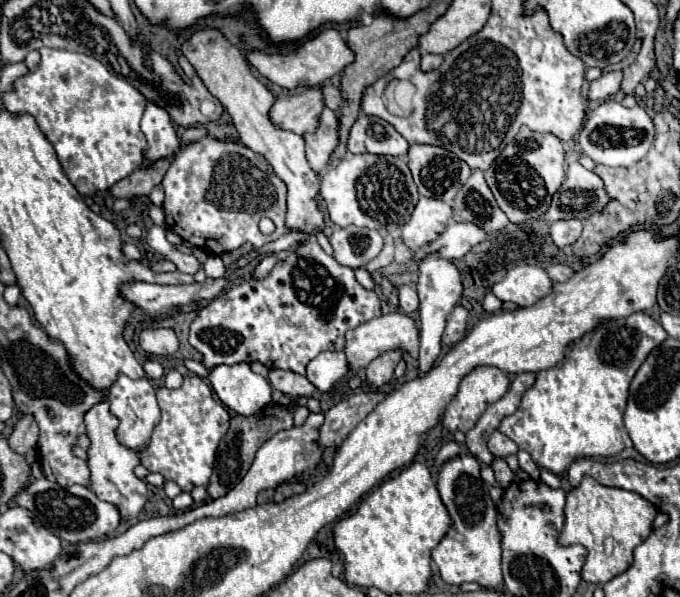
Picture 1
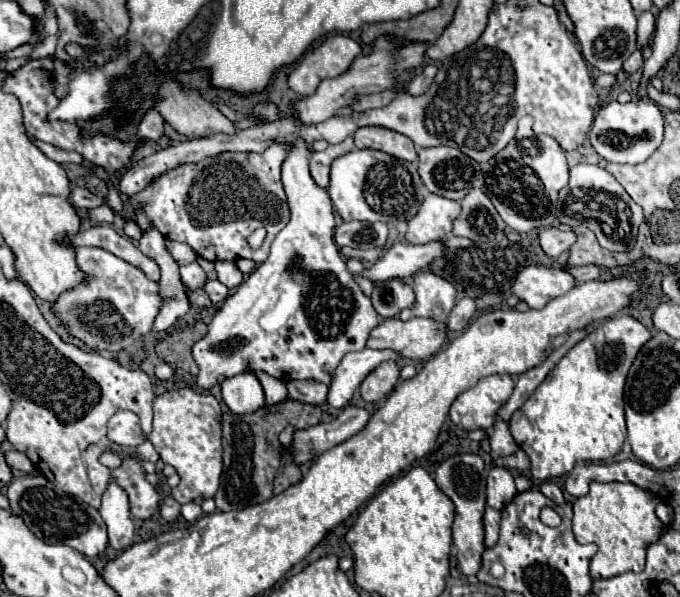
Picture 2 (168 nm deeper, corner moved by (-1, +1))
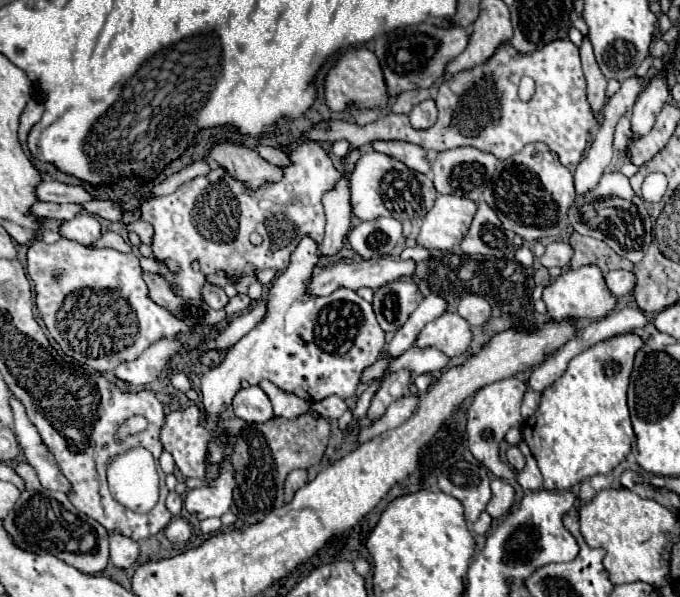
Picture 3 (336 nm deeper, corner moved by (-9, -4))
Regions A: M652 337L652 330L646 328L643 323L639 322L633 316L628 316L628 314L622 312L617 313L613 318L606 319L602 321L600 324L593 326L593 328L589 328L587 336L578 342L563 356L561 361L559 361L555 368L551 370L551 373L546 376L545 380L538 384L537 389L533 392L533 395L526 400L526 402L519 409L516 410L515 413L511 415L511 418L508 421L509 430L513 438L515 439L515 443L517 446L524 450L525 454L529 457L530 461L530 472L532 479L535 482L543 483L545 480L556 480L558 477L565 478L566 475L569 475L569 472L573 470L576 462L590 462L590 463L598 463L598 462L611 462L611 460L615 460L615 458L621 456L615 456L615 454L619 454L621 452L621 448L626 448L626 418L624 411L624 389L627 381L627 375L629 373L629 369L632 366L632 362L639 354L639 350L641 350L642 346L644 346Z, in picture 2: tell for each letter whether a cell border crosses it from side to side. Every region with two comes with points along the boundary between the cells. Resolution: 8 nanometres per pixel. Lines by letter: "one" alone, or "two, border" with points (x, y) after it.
A: one

